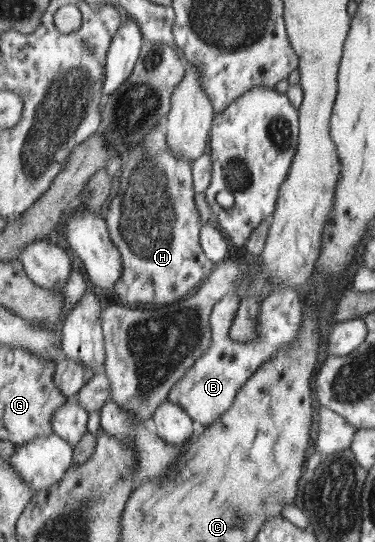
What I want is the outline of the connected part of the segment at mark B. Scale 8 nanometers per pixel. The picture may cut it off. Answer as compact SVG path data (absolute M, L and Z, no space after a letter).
M293 289L270 293L261 307L261 317L256 324L256 338L240 342L232 340L229 335L232 319L238 311L238 296L230 293L222 297L222 300L214 305L210 315L209 321L213 330L210 348L198 357L192 367L186 369L185 377L170 391L169 401L181 406L190 418L204 427L222 418L254 372L262 368L262 364L268 363L268 358L274 356L278 350L286 350L292 346L302 326L301 300L300 293Z

